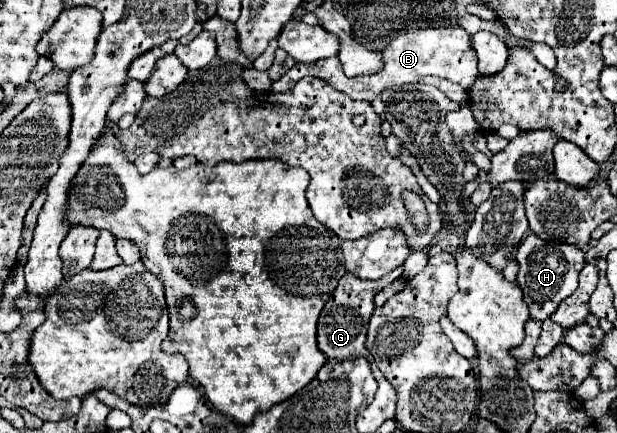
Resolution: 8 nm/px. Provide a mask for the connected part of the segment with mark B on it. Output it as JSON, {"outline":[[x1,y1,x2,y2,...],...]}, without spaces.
{"outline":[[459,25,409,29,403,35,397,35,387,45,387,49,383,51,383,61,385,61,385,67,379,73,359,75,359,77,347,77,343,73,343,67,341,67,339,59,321,59,317,63,311,63,309,67,311,67,313,77,327,81,331,87,347,93,353,99,365,99,365,101,373,101,387,87,417,83,425,75,437,75,437,77,455,81,463,89,469,89,473,85,473,79,479,75,478,58,472,48,471,37]]}

